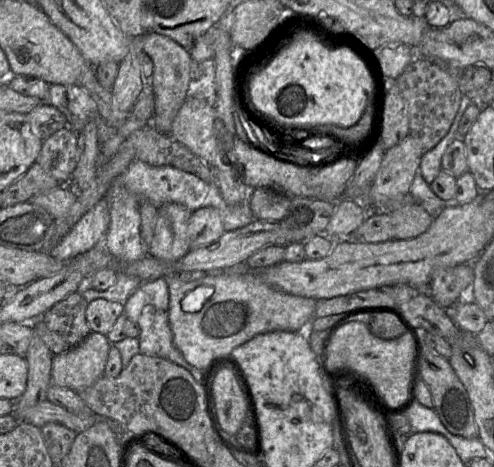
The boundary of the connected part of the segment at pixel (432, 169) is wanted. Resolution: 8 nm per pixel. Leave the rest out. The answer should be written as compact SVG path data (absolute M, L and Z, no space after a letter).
M462 94L459 109L448 134L445 135L445 137L433 149L423 154L420 161L419 172L421 173L422 177L428 185L430 185L435 180L435 178L442 170L441 160L447 147L455 139L460 138L458 135L459 123L464 112L471 103L473 103L472 100L466 95Z

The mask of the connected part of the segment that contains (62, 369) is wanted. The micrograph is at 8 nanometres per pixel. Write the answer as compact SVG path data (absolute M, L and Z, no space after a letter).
M91 332L81 343L58 355L52 364L52 384L83 390L104 375L111 343L106 335Z

